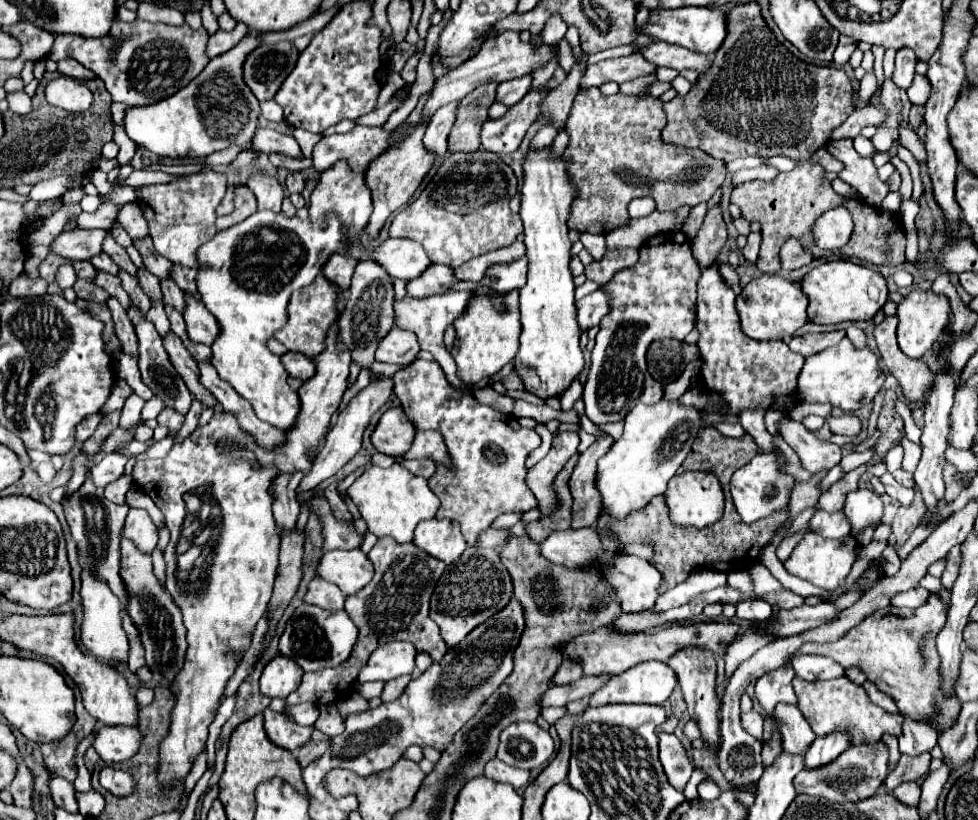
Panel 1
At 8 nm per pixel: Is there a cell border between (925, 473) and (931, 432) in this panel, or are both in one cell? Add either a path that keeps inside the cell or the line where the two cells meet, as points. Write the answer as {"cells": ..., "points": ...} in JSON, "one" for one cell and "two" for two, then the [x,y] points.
{"cells":"one","points":[[929,453]]}

